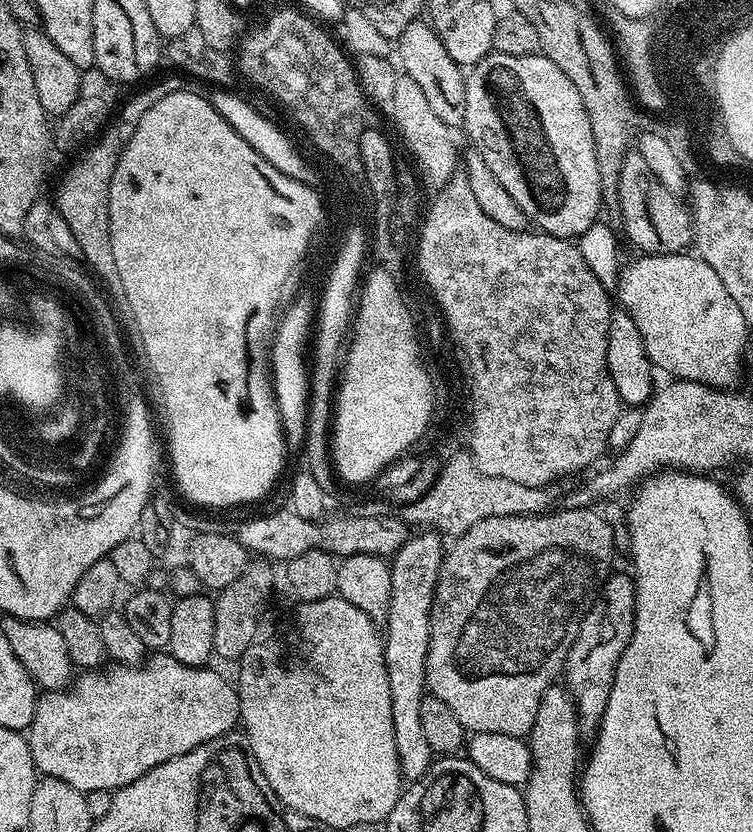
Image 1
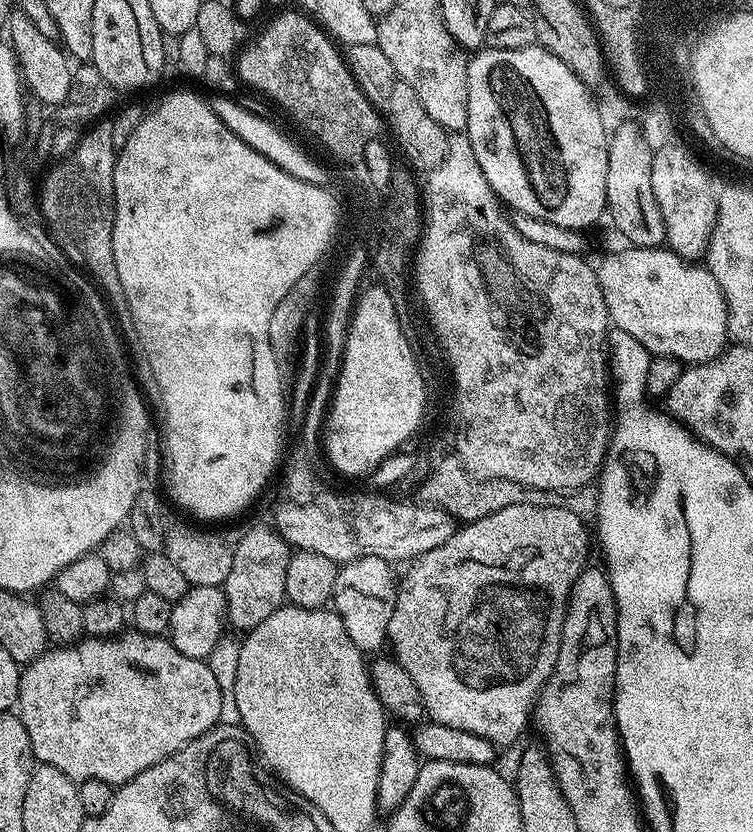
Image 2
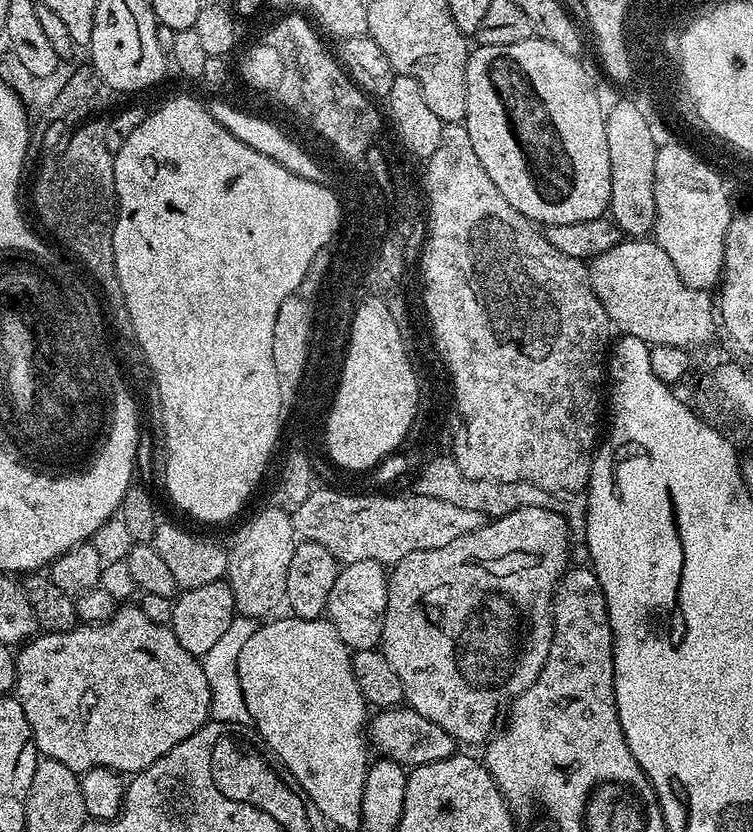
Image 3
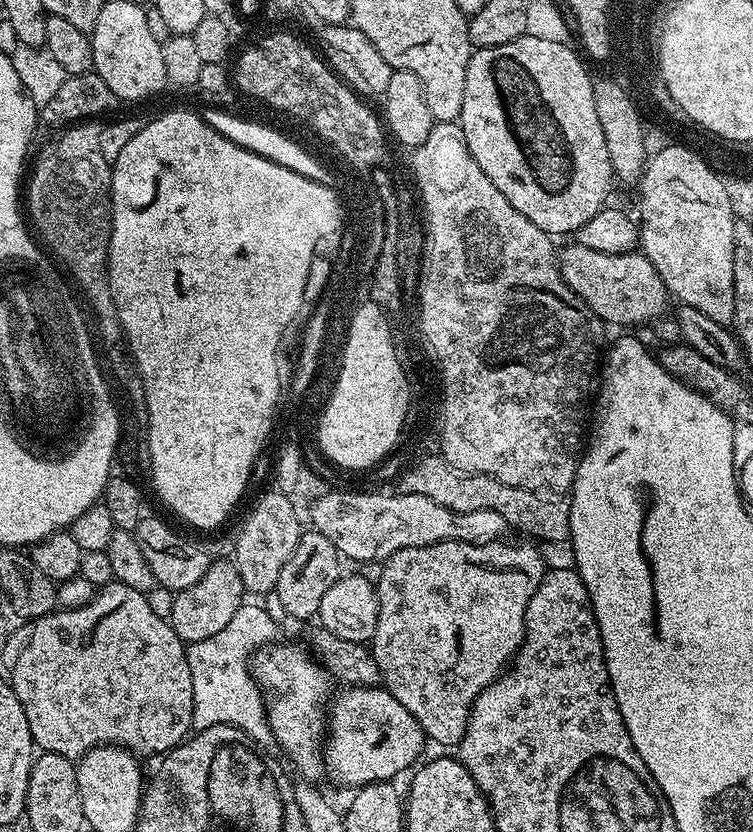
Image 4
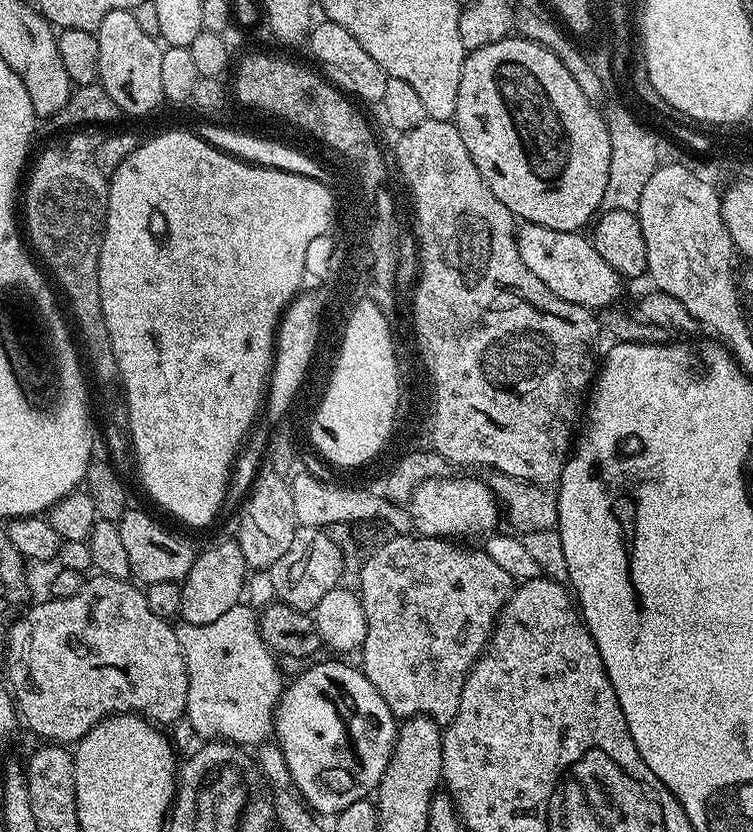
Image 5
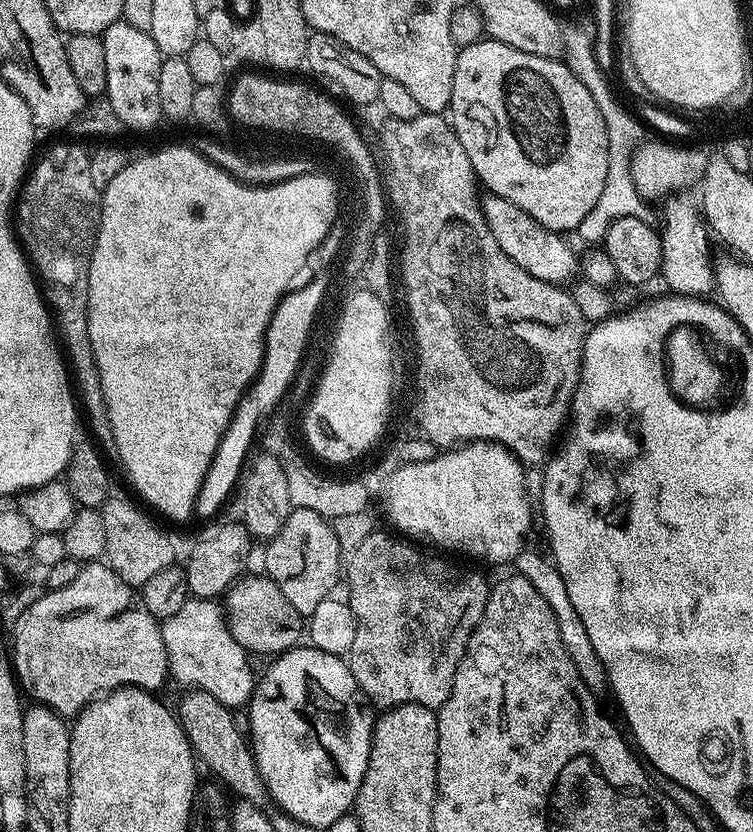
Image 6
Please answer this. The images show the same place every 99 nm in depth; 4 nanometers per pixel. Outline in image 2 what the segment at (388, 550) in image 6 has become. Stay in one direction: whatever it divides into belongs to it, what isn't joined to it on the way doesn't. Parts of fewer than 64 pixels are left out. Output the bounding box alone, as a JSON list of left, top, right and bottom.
[387,504,589,746]

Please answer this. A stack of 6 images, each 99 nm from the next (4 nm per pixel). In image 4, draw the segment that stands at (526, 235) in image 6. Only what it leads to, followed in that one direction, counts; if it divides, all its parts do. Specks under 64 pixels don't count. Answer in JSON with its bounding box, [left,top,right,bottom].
[558,242,670,326]

